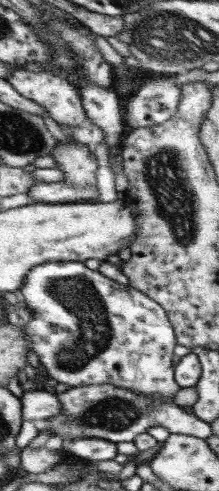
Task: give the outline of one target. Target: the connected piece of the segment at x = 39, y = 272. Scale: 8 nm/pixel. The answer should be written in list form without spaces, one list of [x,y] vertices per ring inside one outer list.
[[[84,262],[47,263],[31,269],[21,294],[31,311],[31,320],[23,327],[31,349],[39,356],[49,377],[70,388],[111,384],[145,393],[153,399],[169,399],[181,390],[176,383],[174,347],[178,344],[175,326],[160,302],[136,286],[122,285],[100,270],[88,269]]]

